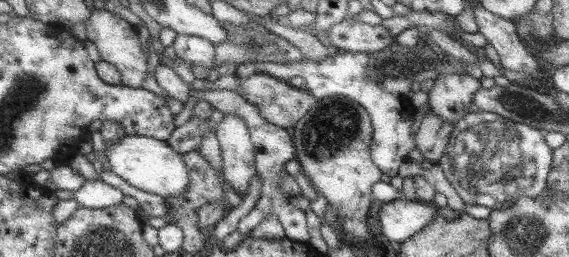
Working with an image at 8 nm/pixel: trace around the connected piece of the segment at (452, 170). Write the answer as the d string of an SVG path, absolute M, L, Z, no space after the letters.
M468 112L456 122L444 148L444 155L436 164L464 202L487 206L491 210L504 210L518 204L520 198L534 199L548 189L550 169L553 168L553 149L546 143L543 130L524 122L515 122L497 113Z

